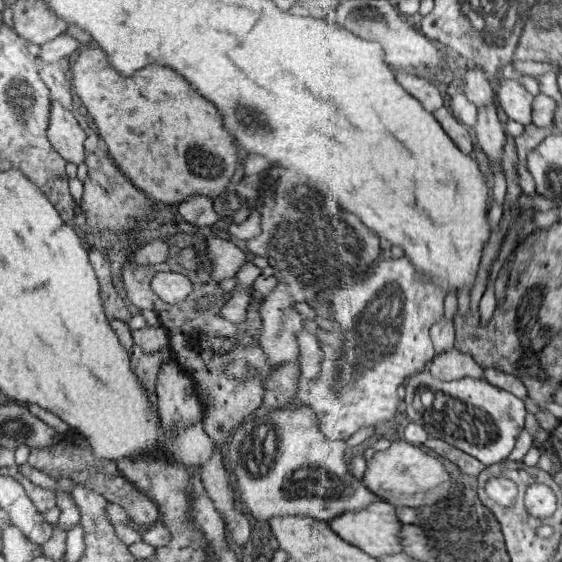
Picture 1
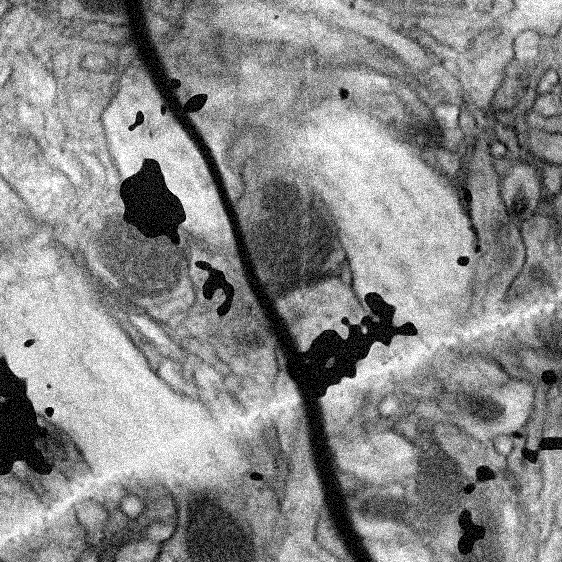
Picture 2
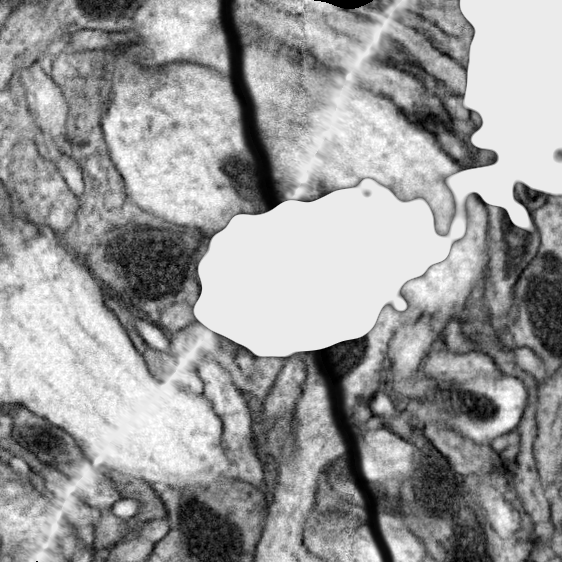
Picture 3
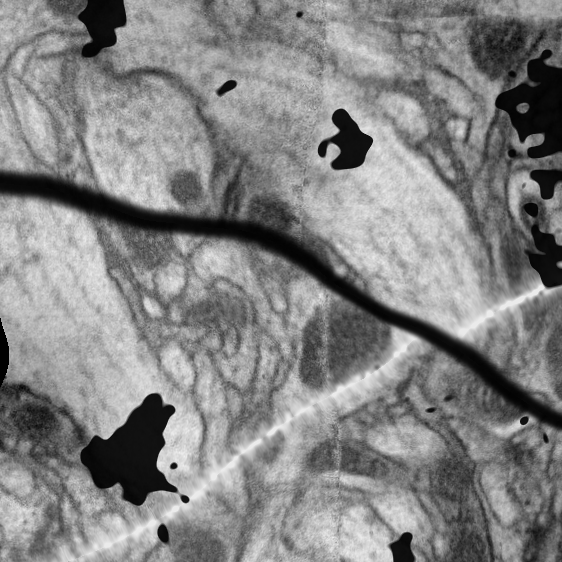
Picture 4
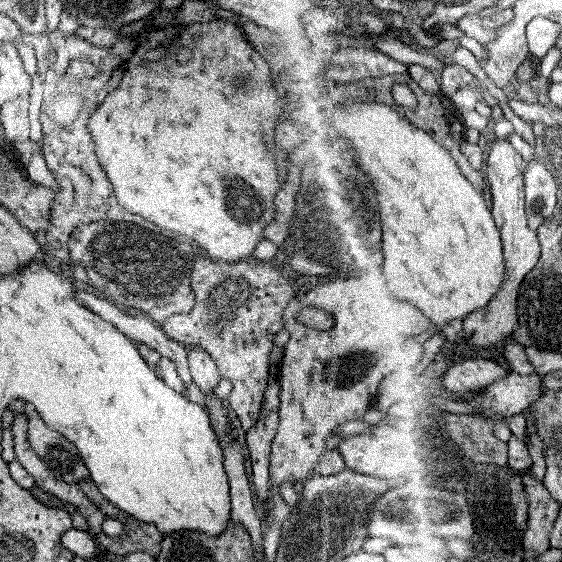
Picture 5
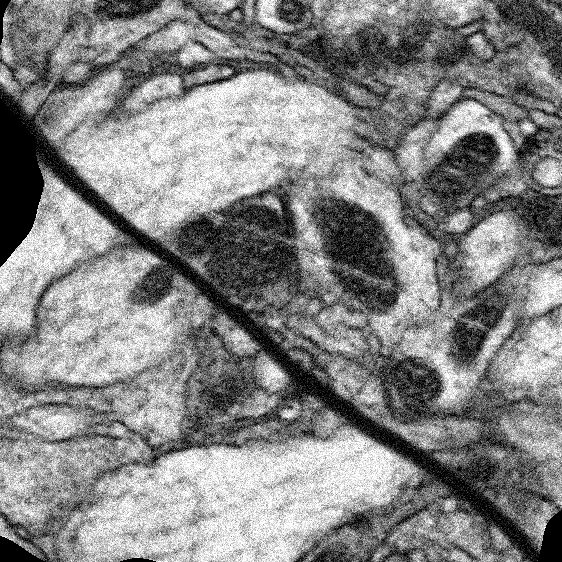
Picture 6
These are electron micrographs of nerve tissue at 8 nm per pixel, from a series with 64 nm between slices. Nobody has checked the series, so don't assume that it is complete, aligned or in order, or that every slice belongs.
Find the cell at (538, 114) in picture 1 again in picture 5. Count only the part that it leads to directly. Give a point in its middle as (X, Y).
(561, 94)

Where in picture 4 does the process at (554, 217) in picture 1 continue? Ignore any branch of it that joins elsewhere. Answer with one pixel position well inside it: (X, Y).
(561, 229)

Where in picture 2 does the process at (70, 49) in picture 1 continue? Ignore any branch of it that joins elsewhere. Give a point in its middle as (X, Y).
(104, 33)

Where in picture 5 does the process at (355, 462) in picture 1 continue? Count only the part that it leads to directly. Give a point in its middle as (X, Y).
(331, 463)

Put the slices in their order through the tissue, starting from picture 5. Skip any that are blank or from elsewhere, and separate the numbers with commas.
5, 2, 3, 4, 6, 1

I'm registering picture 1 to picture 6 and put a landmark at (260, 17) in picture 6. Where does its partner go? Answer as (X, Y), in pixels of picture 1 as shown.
(531, 153)

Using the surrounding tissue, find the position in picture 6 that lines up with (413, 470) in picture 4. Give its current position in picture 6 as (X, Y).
(519, 255)

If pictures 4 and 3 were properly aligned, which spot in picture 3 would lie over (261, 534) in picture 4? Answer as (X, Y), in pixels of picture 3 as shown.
(278, 527)

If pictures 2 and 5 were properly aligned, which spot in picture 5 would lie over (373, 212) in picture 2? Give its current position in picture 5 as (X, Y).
(406, 198)

